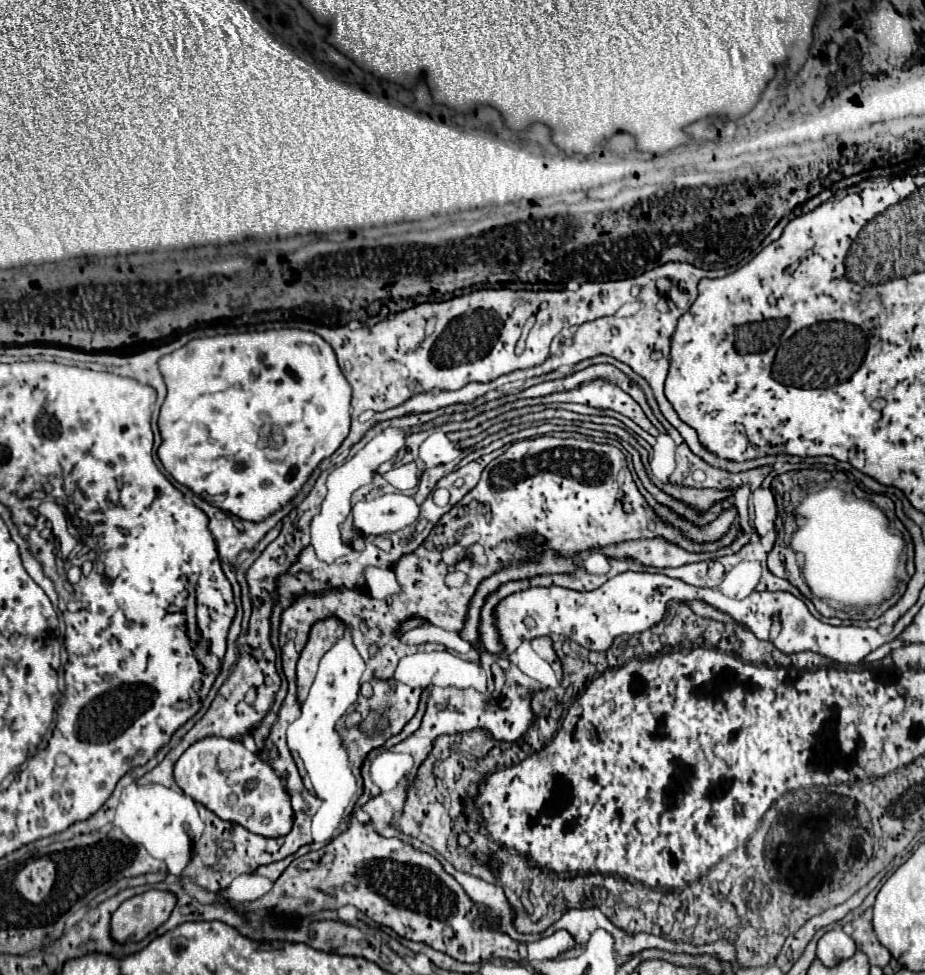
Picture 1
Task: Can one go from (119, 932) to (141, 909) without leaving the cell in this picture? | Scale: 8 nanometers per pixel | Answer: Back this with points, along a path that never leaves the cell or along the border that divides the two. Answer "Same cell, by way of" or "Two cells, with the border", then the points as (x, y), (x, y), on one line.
Same cell, by way of (132, 923)

